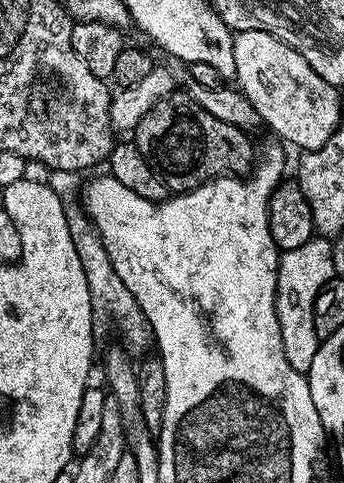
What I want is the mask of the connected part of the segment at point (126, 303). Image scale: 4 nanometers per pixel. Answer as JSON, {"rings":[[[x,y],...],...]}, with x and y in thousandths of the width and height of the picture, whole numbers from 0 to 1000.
{"rings":[[[172,348],[154,350],[142,362],[140,379],[148,393],[180,412],[186,427],[180,447],[198,460],[198,484],[209,484],[209,509],[221,509],[221,526],[233,526],[233,551],[244,551],[244,576],[256,576],[256,600],[276,640],[288,648],[311,646],[343,669],[358,700],[369,704],[363,710],[381,723],[439,718],[436,669],[424,665],[424,652],[407,642],[395,617],[384,617],[372,592],[360,592],[360,584],[349,584],[349,576],[331,565],[331,553],[314,534],[314,518],[302,518],[302,501],[291,493],[285,470],[262,458],[262,443],[244,429],[238,416],[244,373],[235,373],[241,366],[224,356]]]}

